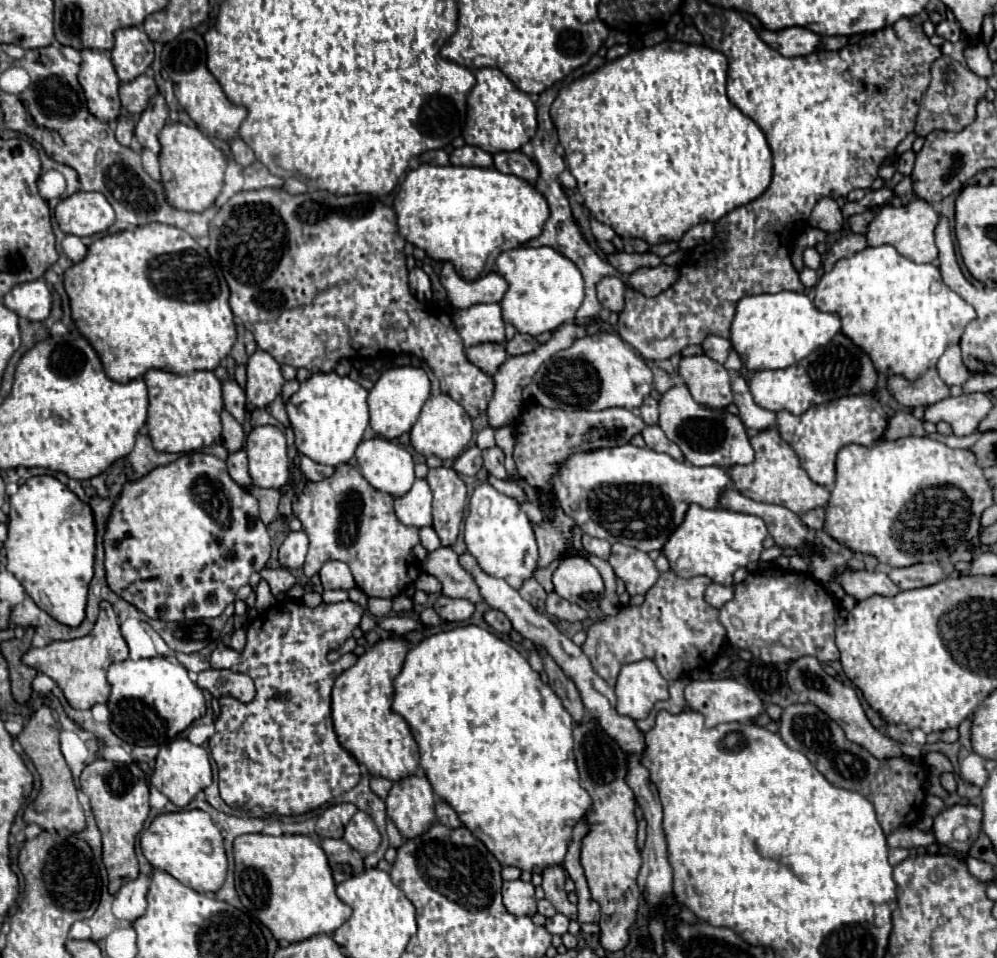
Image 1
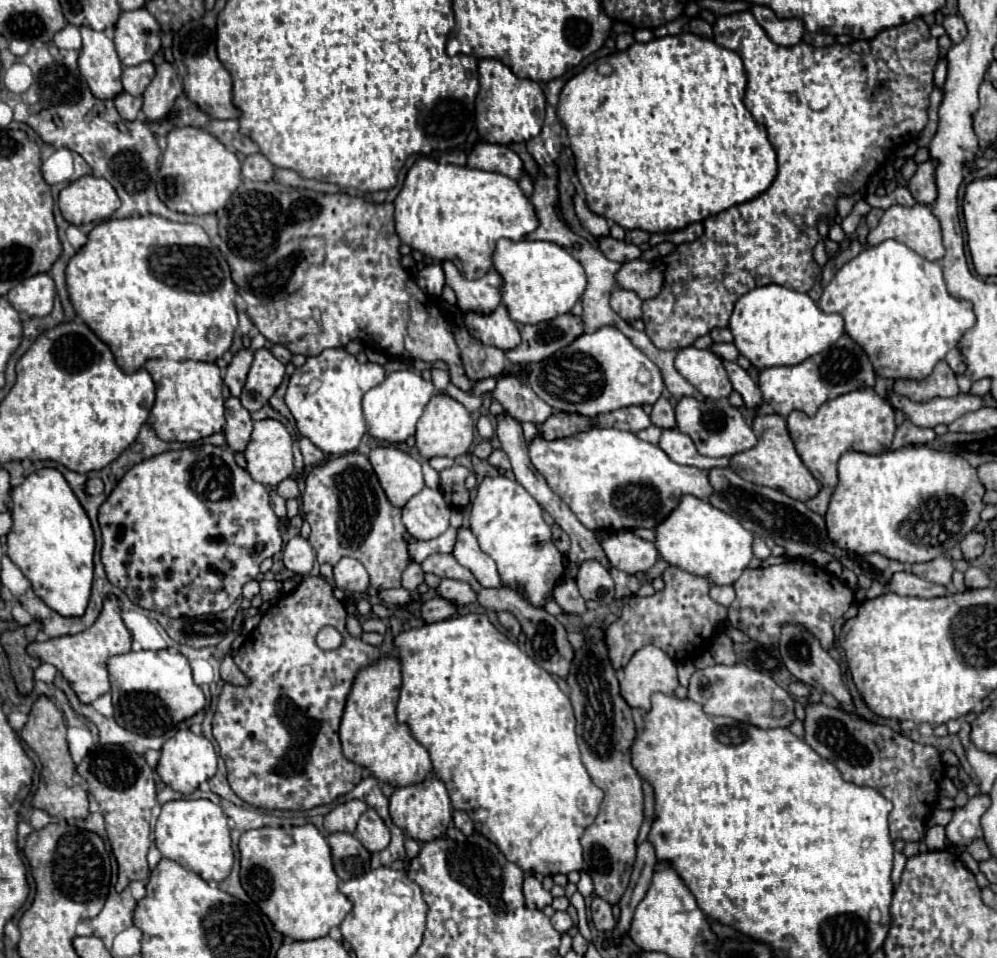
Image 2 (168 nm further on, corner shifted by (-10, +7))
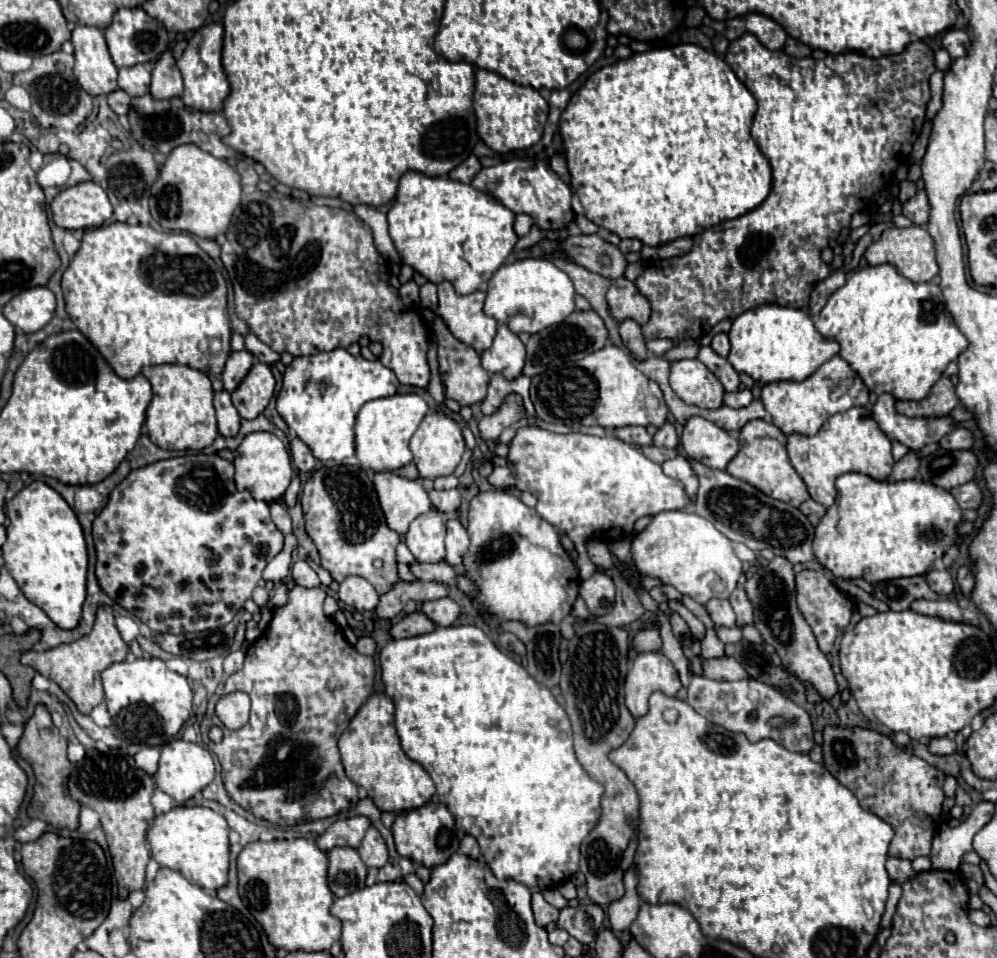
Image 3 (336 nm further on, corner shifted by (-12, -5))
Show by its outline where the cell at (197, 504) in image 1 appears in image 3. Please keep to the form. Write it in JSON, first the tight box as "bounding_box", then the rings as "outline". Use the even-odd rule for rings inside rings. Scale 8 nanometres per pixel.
{"bounding_box":[93,452,285,634],"outline":[[[199,452],[199,454],[187,454],[187,456],[169,458],[169,460],[159,460],[145,468],[131,470],[129,476],[119,486],[115,486],[115,490],[109,496],[107,506],[95,518],[95,522],[93,522],[93,538],[95,538],[95,548],[97,548],[95,574],[97,574],[99,584],[105,594],[109,594],[119,606],[123,606],[127,612],[137,616],[141,622],[145,622],[151,630],[169,632],[169,634],[187,634],[213,630],[213,628],[219,628],[219,626],[231,622],[235,618],[235,614],[243,608],[245,600],[251,598],[251,592],[257,586],[267,562],[271,562],[283,550],[285,536],[275,528],[271,514],[269,514],[269,504],[263,500],[255,500],[249,490],[239,492],[235,486],[233,474],[235,474],[235,466],[227,460],[223,460],[219,454]]]}

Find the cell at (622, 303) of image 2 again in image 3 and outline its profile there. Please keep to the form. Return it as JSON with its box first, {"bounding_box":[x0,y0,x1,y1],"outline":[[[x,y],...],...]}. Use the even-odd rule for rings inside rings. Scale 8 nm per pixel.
{"bounding_box":[619,320,647,358],"outline":[[[623,320],[619,322],[619,334],[623,338],[623,344],[633,352],[635,358],[645,358],[647,348],[641,334],[641,326],[635,320]]]}

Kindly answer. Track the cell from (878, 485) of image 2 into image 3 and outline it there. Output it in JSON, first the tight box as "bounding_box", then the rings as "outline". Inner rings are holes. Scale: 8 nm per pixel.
{"bounding_box":[813,472,963,582],"outline":[[[847,472],[839,476],[835,484],[839,496],[835,504],[827,508],[827,514],[815,528],[813,550],[817,560],[837,578],[865,578],[867,582],[881,582],[903,576],[921,576],[933,566],[935,560],[943,558],[943,554],[959,538],[957,526],[963,522],[963,508],[945,488],[937,488],[935,484],[923,482],[919,478],[889,482],[875,480],[859,472]]]}

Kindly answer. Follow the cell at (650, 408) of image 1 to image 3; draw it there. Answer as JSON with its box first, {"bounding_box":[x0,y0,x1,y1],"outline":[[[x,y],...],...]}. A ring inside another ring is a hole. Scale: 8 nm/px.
{"bounding_box":[653,422,679,448],"outline":[[[665,422],[653,436],[653,444],[655,446],[665,446],[665,448],[677,448],[679,446],[679,438],[677,432],[673,428],[671,422]]]}

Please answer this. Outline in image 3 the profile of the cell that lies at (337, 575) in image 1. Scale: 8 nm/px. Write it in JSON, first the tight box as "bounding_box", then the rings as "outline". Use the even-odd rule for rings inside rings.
{"bounding_box":[339,576,379,610],"outline":[[[347,576],[339,584],[339,600],[353,610],[373,610],[379,602],[379,596],[375,588],[361,576]]]}

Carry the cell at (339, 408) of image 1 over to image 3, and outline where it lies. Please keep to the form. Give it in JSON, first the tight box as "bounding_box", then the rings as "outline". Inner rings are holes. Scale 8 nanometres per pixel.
{"bounding_box":[277,348,399,462],"outline":[[[345,348],[319,352],[315,356],[293,358],[283,376],[283,388],[277,396],[277,412],[289,430],[301,438],[317,460],[343,462],[355,456],[355,416],[361,406],[375,398],[393,396],[399,380],[379,360],[371,362],[363,356],[355,358]]]}

